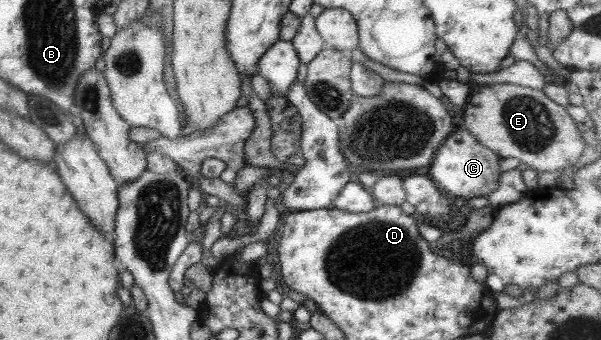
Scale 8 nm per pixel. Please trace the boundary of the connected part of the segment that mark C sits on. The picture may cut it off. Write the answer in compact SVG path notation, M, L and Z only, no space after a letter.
M462 126L457 131L448 135L444 144L438 147L433 162L428 167L427 175L440 189L454 196L470 199L476 196L486 197L498 189L501 178L500 160L498 154L490 148L480 144L466 127Z

